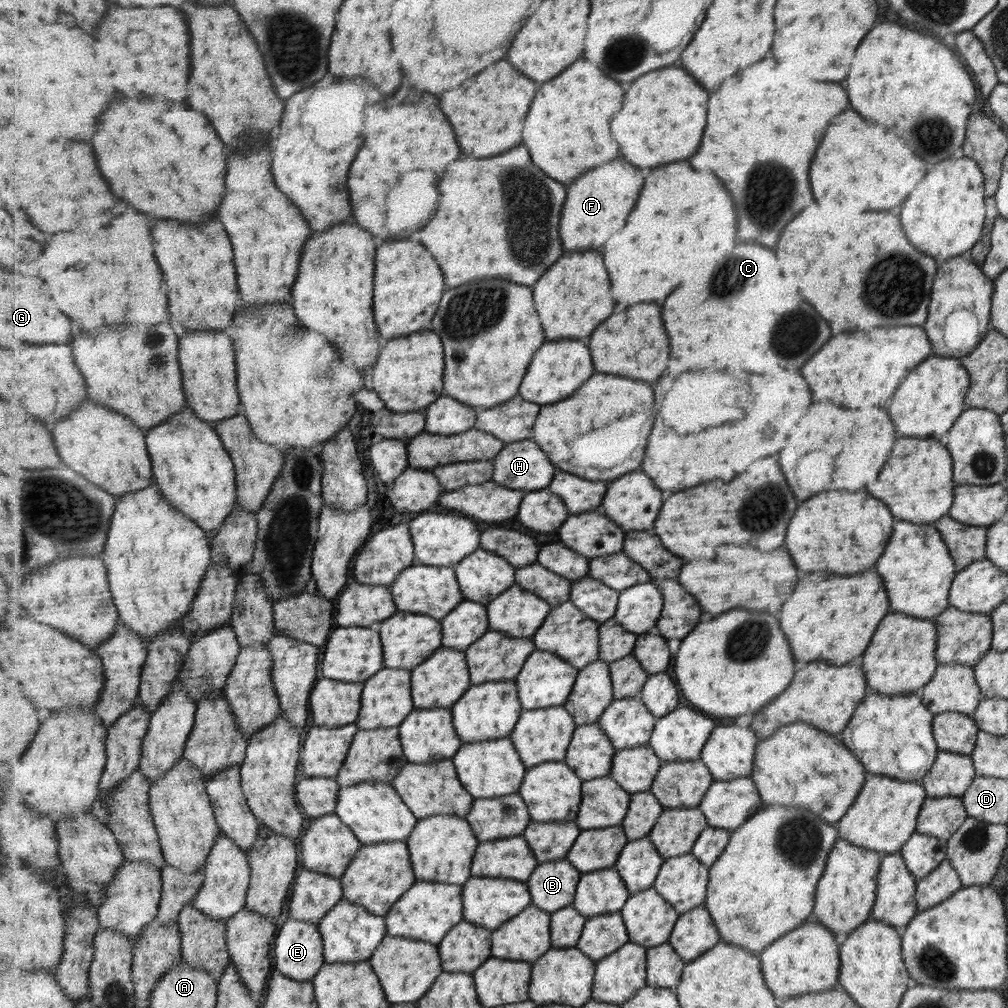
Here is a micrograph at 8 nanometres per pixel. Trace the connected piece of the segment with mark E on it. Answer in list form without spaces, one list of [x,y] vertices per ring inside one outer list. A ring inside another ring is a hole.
[[[288,918],[278,930],[277,943],[274,948],[274,959],[277,969],[293,980],[309,980],[316,978],[324,966],[324,937],[318,924]]]

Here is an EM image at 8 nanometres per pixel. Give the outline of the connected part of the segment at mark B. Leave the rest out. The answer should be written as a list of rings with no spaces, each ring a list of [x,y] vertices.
[[[568,858],[538,864],[527,882],[532,904],[550,913],[572,905],[582,875]]]

